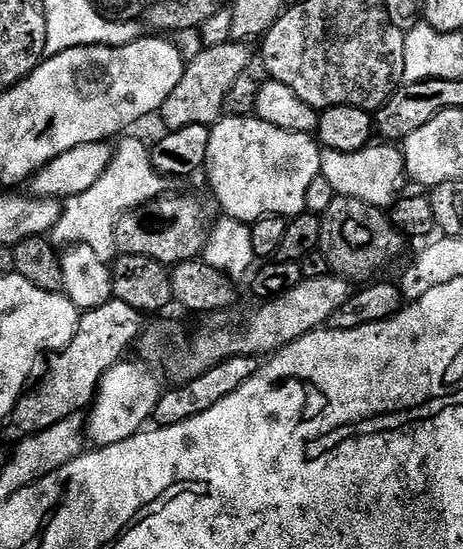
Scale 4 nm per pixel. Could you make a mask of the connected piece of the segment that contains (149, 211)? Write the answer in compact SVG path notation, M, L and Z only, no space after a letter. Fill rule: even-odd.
M163 194L157 200L149 200L147 204L122 212L114 223L114 246L119 253L144 255L165 266L201 257L207 235L205 206L198 200L189 200L186 196Z

